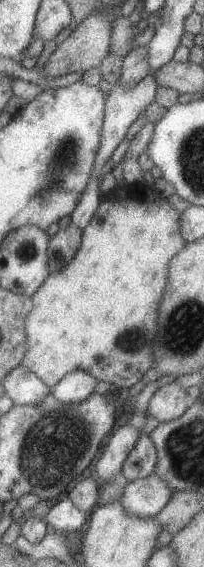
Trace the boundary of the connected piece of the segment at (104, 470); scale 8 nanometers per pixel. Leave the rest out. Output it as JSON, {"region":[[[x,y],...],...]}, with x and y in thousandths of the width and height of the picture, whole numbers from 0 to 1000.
{"region":[[[632,750],[578,755],[534,783],[510,788],[510,797],[471,818],[480,841],[520,852],[525,847],[554,847],[578,836],[598,834],[608,815],[623,802],[667,787],[691,762]]]}

